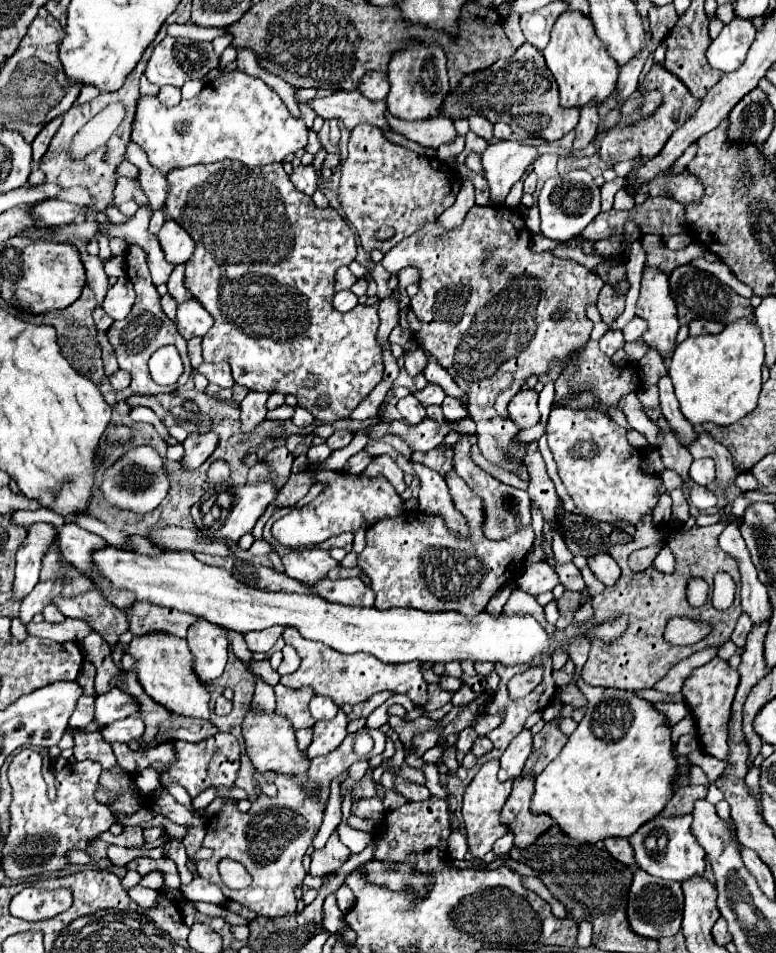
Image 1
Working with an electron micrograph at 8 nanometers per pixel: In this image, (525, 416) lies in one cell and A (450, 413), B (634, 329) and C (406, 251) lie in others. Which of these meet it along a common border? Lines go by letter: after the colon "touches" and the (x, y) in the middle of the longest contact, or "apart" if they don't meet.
A: apart
B: apart
C: touches (507, 411)

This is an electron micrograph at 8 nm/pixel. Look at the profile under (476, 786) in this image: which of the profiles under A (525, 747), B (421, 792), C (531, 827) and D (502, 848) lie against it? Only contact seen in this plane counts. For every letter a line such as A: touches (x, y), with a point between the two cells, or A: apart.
A: touches (498, 774)
B: apart
C: touches (503, 807)
D: touches (497, 839)

